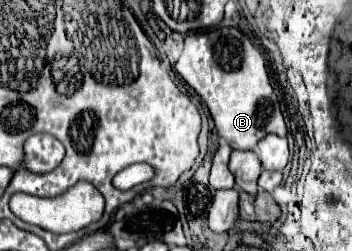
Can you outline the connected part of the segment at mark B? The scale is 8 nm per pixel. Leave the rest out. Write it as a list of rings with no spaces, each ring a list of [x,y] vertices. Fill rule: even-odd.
[[[217,28],[189,34],[175,70],[203,98],[219,136],[223,136],[233,150],[253,150],[267,134],[287,134],[263,54],[237,30]]]

